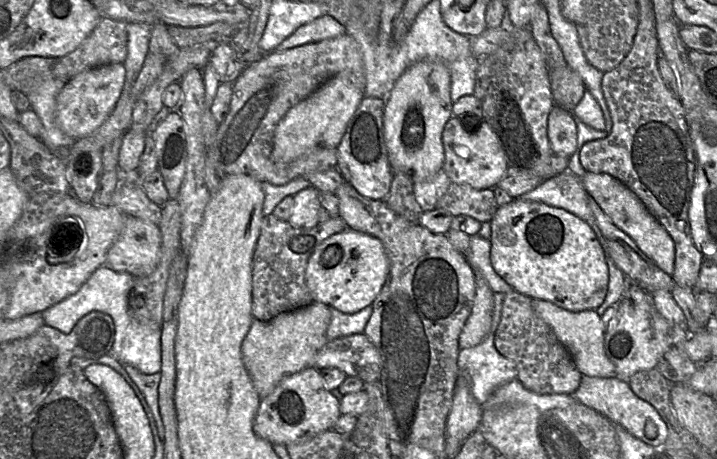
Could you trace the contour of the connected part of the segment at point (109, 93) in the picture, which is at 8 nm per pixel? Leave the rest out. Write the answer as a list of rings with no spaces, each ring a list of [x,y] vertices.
[[[113,63],[85,70],[61,89],[56,101],[56,122],[68,136],[80,139],[96,131],[110,116],[124,88],[126,71],[123,64]]]

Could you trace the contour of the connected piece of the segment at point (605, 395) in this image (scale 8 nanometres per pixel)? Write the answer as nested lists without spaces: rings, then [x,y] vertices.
[[[582,375],[579,387],[572,395],[565,396],[573,399],[575,397],[582,404],[608,417],[614,424],[620,425],[631,435],[645,443],[648,442],[648,440],[644,438],[647,425],[645,422],[649,418],[655,419],[662,417],[658,410],[656,410],[657,416],[653,408],[647,404],[648,402],[637,397],[628,382],[618,378],[600,378]]]

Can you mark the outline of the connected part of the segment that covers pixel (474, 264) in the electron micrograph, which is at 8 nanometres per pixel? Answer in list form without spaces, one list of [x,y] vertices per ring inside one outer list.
[[[478,235],[471,236],[466,260],[474,270],[484,277],[493,293],[509,293],[514,291],[494,270],[491,258],[490,240]]]

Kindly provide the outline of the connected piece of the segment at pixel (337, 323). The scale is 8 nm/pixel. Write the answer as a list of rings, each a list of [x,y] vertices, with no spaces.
[[[368,305],[352,314],[343,313],[334,308],[330,308],[330,312],[331,320],[326,334],[328,340],[333,340],[352,334],[361,334],[371,316],[372,306]]]

